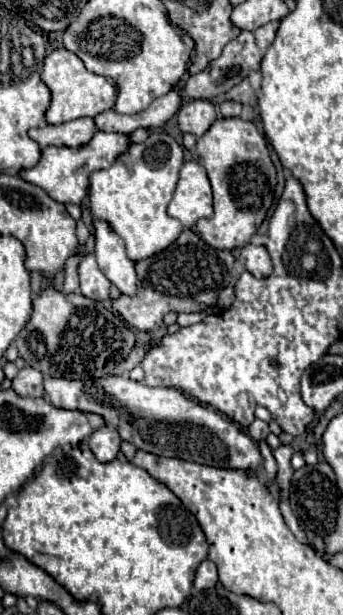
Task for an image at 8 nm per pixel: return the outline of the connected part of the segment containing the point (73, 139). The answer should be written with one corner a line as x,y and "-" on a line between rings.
90,117
74,119
62,125
46,125
42,129
30,129
30,137
40,145
58,145
58,147
82,147
82,143
88,143
98,129
94,127
94,121

